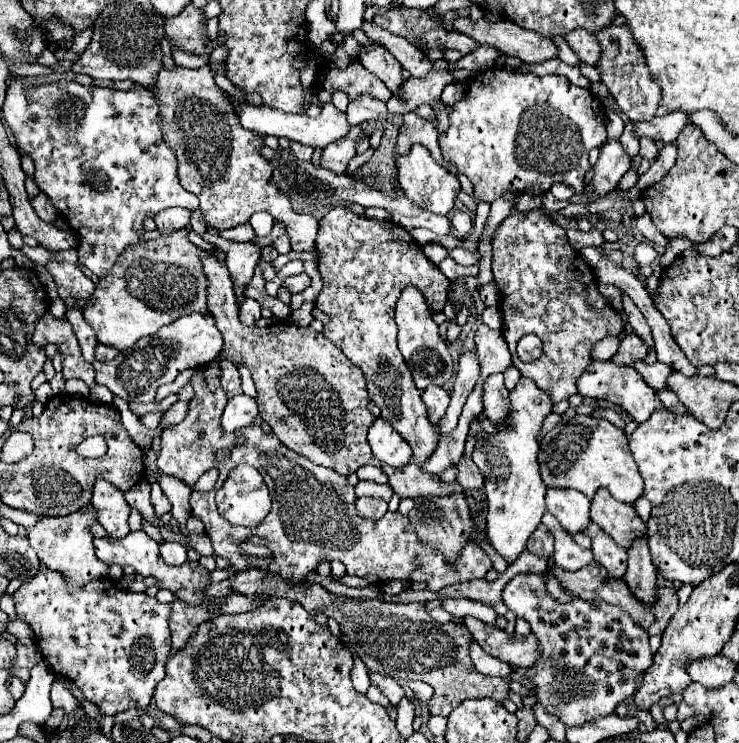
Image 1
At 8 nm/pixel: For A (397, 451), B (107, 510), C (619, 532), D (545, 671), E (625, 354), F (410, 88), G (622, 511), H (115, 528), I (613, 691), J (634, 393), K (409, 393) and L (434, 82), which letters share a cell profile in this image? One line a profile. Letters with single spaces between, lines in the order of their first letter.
A
B H
C G
D I
E
F L
J
K

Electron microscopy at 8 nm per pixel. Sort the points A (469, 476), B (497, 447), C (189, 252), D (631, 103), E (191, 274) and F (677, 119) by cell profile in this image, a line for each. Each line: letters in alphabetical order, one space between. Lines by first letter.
A
B
C E
D
F

